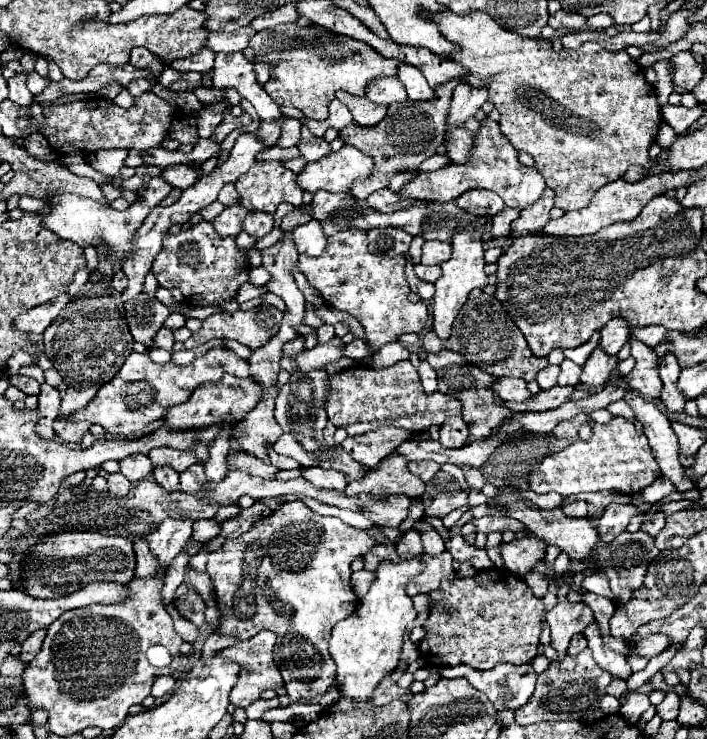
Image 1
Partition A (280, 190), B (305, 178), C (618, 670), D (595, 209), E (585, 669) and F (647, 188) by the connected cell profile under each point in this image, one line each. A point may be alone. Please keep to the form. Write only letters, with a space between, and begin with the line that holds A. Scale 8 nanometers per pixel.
A
B
C
D F
E

